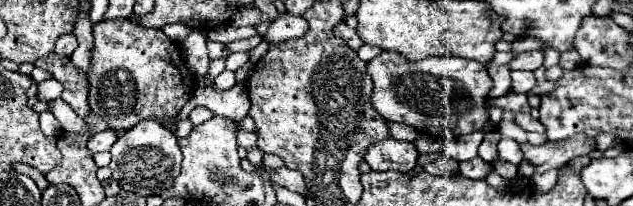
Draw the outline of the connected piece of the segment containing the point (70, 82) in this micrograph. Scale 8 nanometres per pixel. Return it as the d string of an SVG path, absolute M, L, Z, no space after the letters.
M55 53L41 57L39 61L35 61L37 67L53 73L53 77L65 87L61 99L71 105L71 109L79 115L79 117L87 117L91 115L89 103L87 103L87 91L89 91L89 83L87 83L87 75L77 71L71 63L69 57L59 57Z

